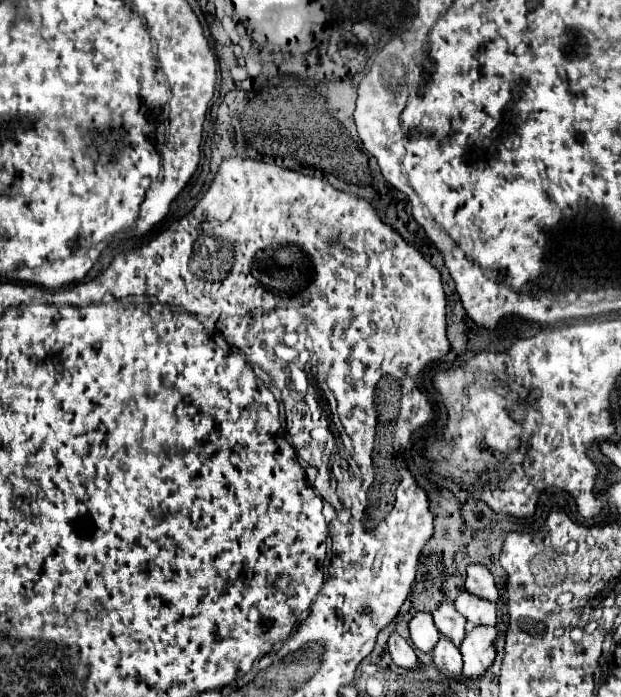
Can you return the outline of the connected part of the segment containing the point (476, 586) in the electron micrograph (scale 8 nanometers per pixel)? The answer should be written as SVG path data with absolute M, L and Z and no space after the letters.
M473 563L467 567L467 581L465 589L477 597L485 597L489 601L497 601L497 587L495 587L495 577L493 573L479 563Z

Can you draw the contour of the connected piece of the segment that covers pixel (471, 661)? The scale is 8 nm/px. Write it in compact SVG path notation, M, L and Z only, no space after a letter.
M473 627L461 643L463 655L463 673L467 677L479 677L495 659L495 627Z

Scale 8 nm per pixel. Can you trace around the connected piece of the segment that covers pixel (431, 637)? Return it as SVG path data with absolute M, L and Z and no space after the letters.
M417 613L409 623L409 631L411 631L411 641L415 643L415 647L425 653L431 651L439 639L439 631L429 613Z

